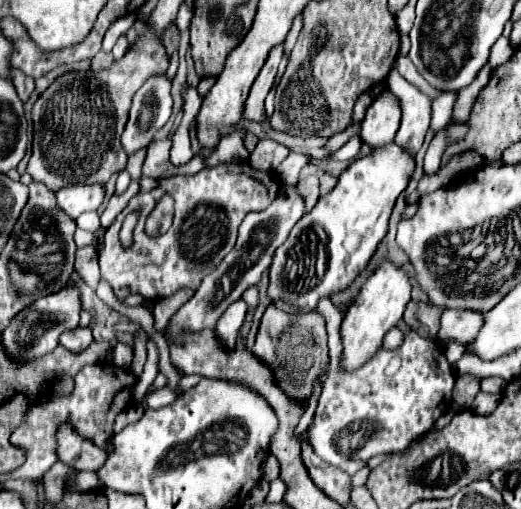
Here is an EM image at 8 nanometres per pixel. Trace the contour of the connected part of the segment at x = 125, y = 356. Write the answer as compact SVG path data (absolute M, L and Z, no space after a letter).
M118 343L114 347L114 363L116 363L116 367L128 369L132 363L132 347L126 343Z

